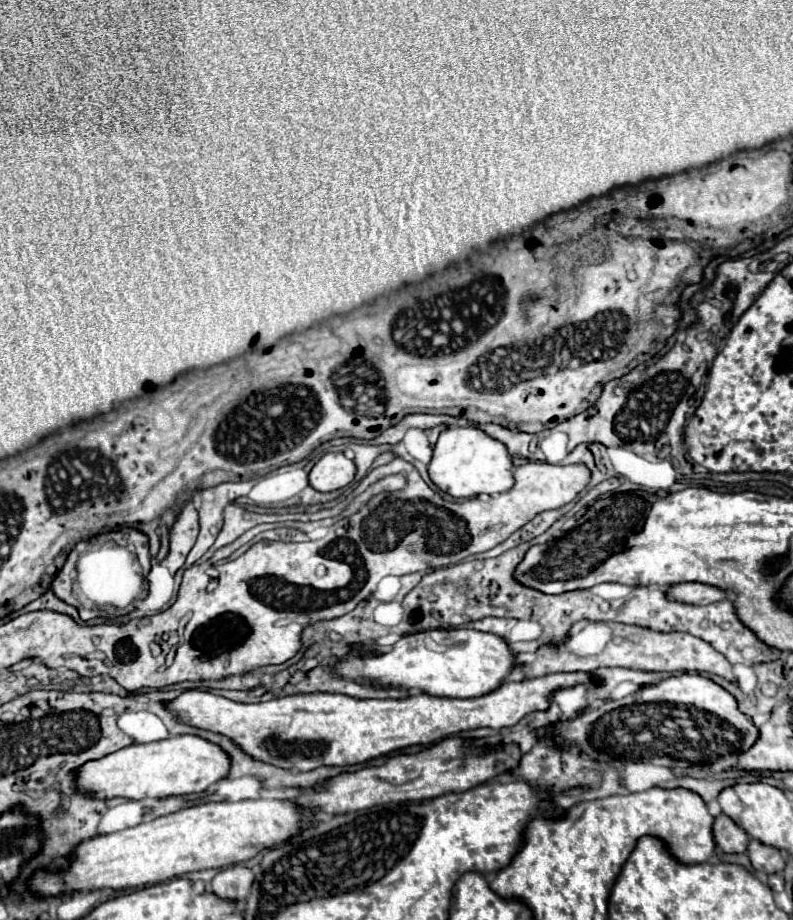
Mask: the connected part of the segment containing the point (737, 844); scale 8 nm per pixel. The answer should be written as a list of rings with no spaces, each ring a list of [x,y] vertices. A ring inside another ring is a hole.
[[[723,813],[715,819],[713,833],[715,833],[717,847],[725,853],[743,853],[749,845],[749,837],[745,829],[741,829],[733,819],[729,819]]]

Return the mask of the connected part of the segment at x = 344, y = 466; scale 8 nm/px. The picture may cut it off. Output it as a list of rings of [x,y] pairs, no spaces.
[[[325,453],[309,473],[309,485],[317,491],[335,491],[355,477],[355,463],[343,453]]]

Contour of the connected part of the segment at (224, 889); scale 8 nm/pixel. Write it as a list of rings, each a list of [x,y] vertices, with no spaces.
[[[231,865],[219,871],[211,881],[211,891],[219,897],[233,897],[243,901],[251,889],[253,871],[243,865]]]

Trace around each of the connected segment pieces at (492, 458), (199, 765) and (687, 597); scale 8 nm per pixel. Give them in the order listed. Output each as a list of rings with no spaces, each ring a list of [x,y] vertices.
[[[467,425],[467,427],[447,427],[433,449],[433,459],[429,463],[431,481],[445,493],[453,497],[477,497],[477,495],[495,495],[509,491],[515,483],[513,463],[507,453],[507,447],[489,437],[485,431]]]
[[[175,735],[163,741],[129,745],[101,759],[83,763],[73,771],[75,787],[95,799],[155,799],[201,793],[229,773],[225,751],[195,735]]]
[[[679,583],[679,585],[671,585],[665,595],[667,595],[667,599],[679,601],[679,603],[709,605],[709,603],[721,601],[725,593],[717,587],[703,585],[703,583]]]

